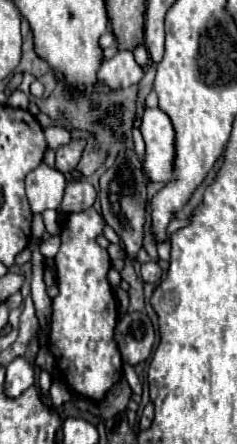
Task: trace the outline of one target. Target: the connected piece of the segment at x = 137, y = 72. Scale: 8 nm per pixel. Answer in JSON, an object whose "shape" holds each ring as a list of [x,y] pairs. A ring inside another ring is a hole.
{"shape":[[[131,50],[117,52],[99,68],[99,80],[111,86],[111,90],[123,90],[131,84],[137,84],[143,78],[143,74],[145,70],[135,62]]]}

